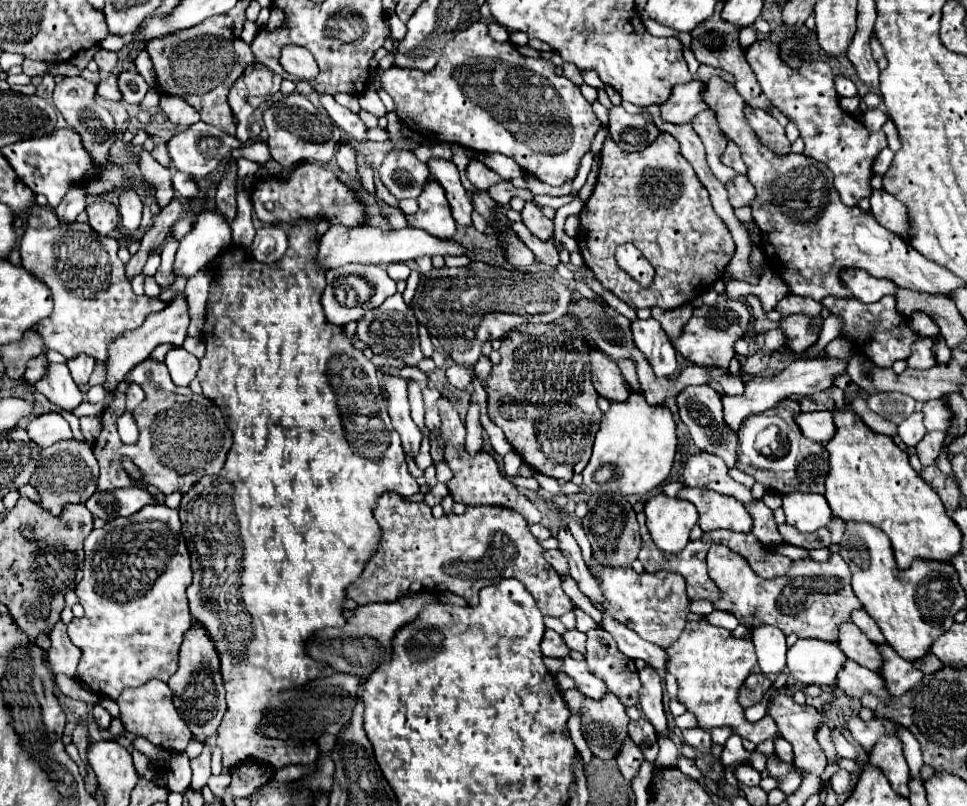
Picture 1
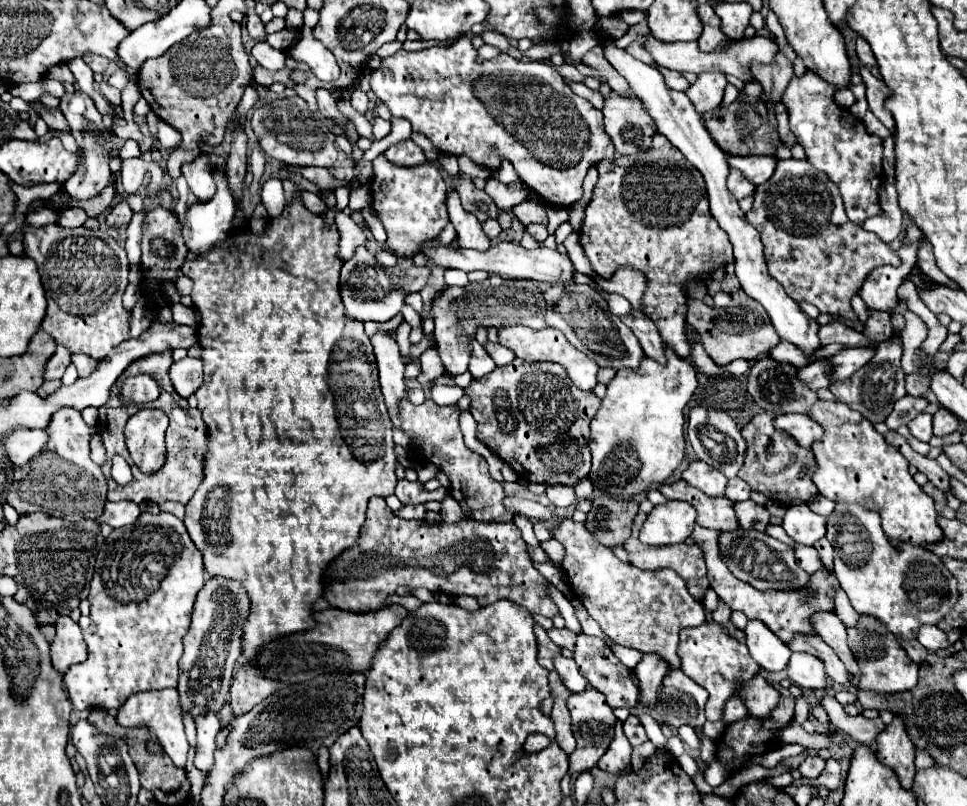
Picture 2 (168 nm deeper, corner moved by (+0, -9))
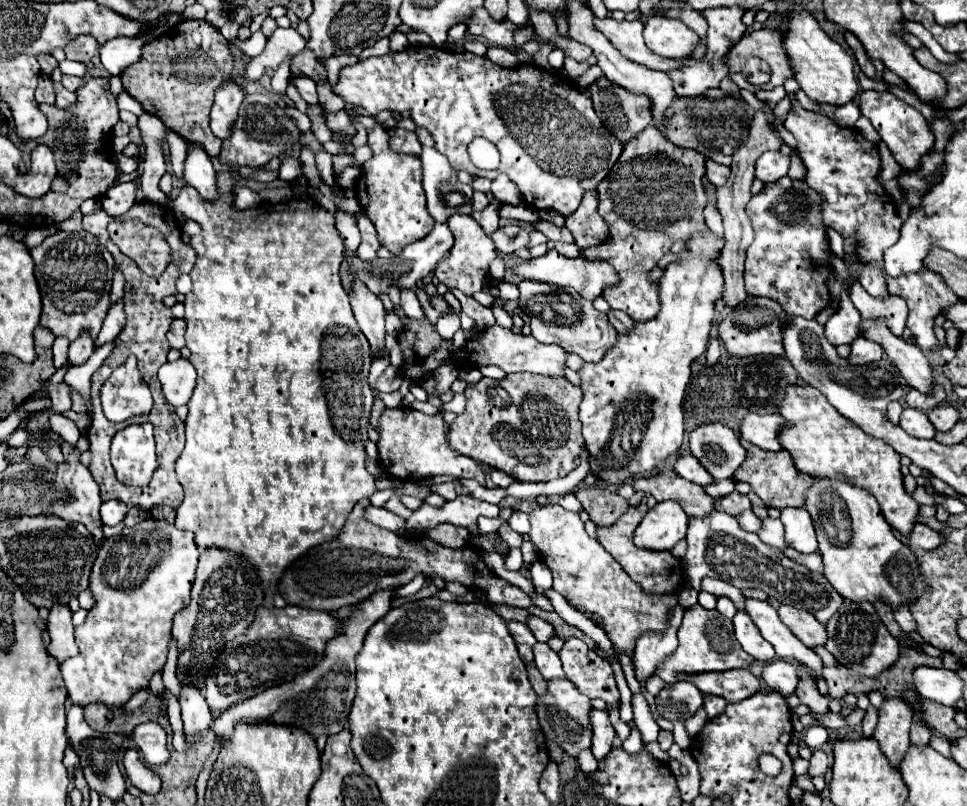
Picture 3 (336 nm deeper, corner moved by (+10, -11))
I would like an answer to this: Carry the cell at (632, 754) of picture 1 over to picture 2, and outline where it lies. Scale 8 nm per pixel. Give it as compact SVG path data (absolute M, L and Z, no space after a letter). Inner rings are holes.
M618 721L614 741L610 743L610 749L602 755L602 761L598 763L598 767L616 775L624 773L630 769L630 755L632 755L632 745L622 731L622 723Z

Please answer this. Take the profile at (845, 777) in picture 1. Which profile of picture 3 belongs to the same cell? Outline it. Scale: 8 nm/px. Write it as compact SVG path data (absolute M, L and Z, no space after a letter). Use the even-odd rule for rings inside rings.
M814 749L812 751L812 759L810 759L810 767L808 767L808 777L816 777L816 775L824 775L828 771L828 759L826 753L822 749Z

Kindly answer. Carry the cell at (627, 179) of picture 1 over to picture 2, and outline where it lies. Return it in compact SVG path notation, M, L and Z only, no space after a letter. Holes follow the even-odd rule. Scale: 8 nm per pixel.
M660 133L654 135L654 141L646 153L638 159L602 159L598 165L598 183L590 205L586 207L586 219L580 229L580 243L586 257L592 263L592 269L600 277L612 277L612 273L622 265L630 263L642 271L650 281L650 293L644 293L646 315L662 329L664 343L682 359L688 359L690 347L684 335L686 323L686 283L696 279L706 279L712 271L728 267L734 263L732 245L720 225L710 217L708 197L702 175L682 157L674 145Z

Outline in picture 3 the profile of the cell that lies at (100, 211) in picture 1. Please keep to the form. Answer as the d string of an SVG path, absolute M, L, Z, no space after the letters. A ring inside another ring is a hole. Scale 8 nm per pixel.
M136 181L110 187L102 197L104 211L110 213L112 217L120 217L122 213L126 213L136 203L136 189L138 189Z

